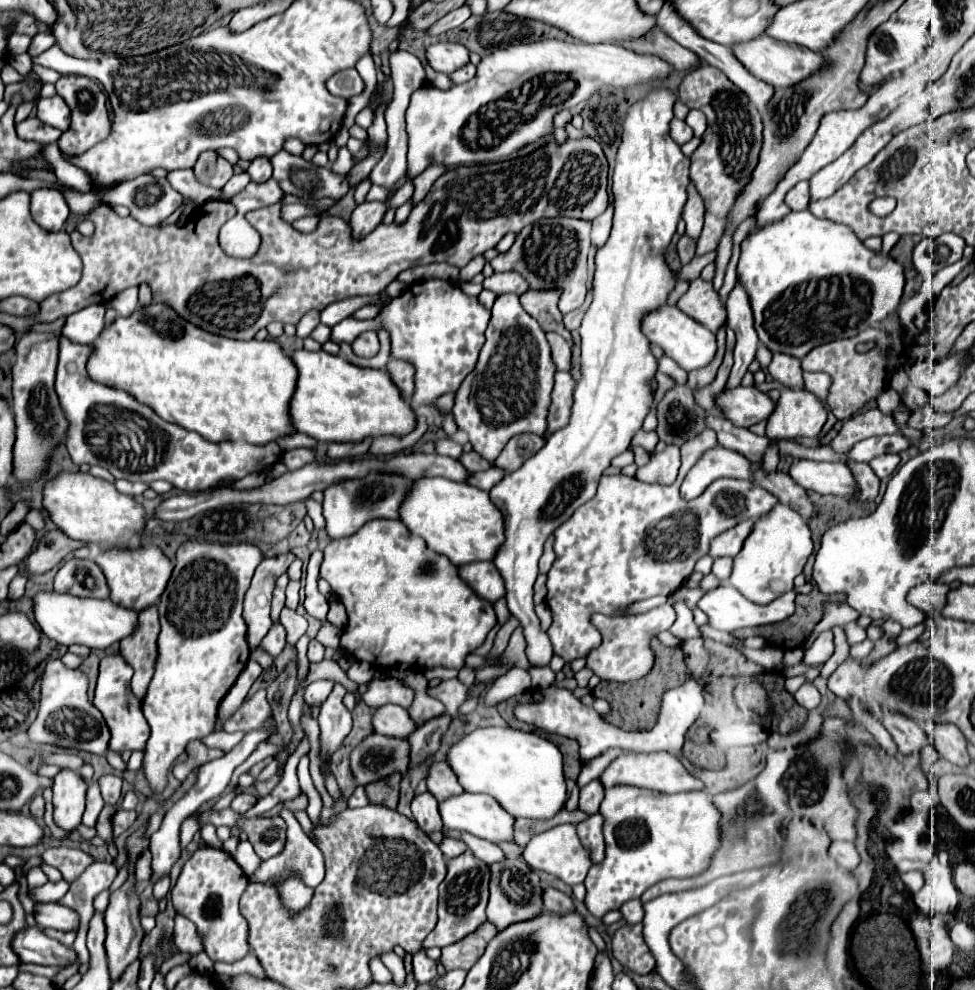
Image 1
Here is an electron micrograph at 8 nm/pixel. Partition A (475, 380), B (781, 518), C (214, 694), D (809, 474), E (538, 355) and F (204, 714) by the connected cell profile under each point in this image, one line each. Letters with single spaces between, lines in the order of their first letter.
A E
B
C F
D

